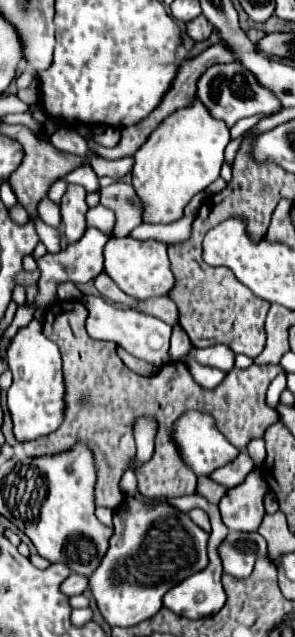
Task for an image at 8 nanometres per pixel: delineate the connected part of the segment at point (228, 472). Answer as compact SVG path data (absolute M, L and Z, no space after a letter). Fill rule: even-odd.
M241 450L233 462L229 462L229 464L213 470L209 478L211 478L213 482L221 484L221 486L233 488L233 486L241 484L251 470L253 470L253 460L249 458L247 450Z

